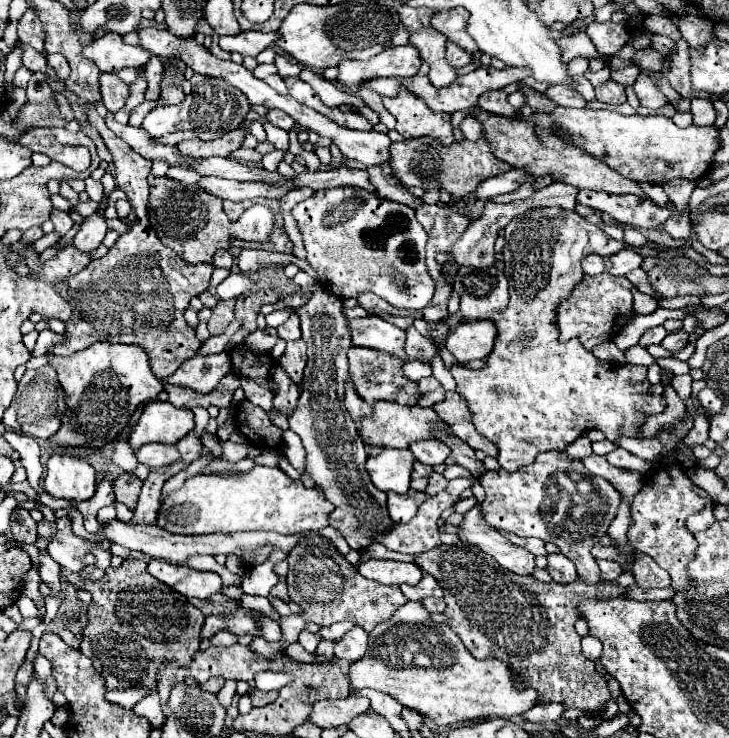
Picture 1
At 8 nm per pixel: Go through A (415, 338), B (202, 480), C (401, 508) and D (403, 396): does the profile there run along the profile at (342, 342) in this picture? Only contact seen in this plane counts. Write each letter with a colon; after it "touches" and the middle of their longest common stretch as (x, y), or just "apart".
A: apart
B: touches (332, 511)
C: touches (387, 508)
D: touches (347, 359)

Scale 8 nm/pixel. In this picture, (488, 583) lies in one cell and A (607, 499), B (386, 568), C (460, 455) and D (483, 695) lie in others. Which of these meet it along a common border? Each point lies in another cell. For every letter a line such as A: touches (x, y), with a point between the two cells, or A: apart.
A: touches (591, 582)
B: touches (419, 567)
C: apart
D: touches (492, 658)

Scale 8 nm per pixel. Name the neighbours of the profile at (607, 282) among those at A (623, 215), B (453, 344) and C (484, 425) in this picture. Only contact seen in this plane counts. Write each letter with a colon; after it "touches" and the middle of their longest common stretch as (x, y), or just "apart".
A: apart
B: apart
C: touches (556, 321)

